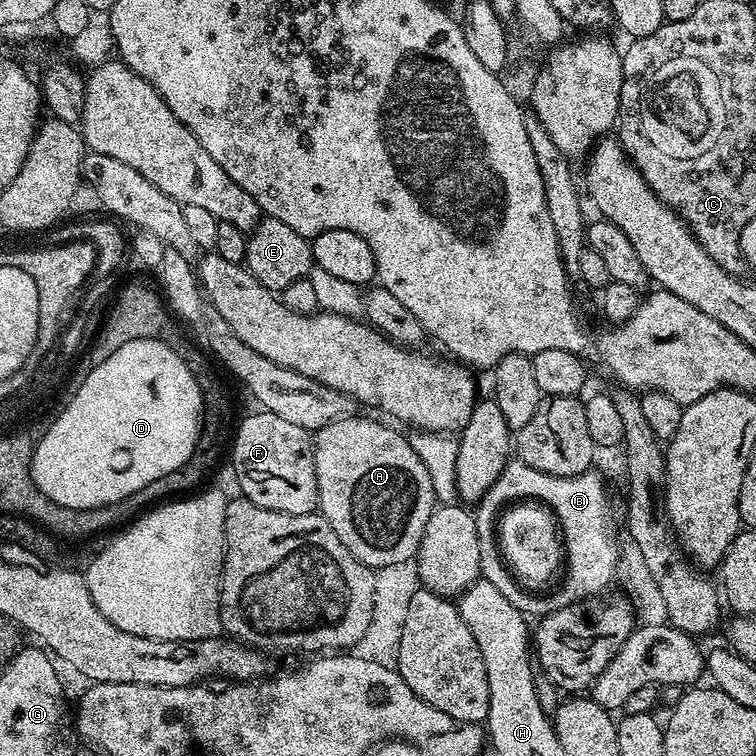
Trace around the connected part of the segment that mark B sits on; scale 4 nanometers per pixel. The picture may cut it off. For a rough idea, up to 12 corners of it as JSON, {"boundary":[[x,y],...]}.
{"boundary":[[509,459],[500,476],[550,494],[567,527],[564,588],[527,615],[599,597],[617,579],[621,541],[603,478],[546,474]]}

